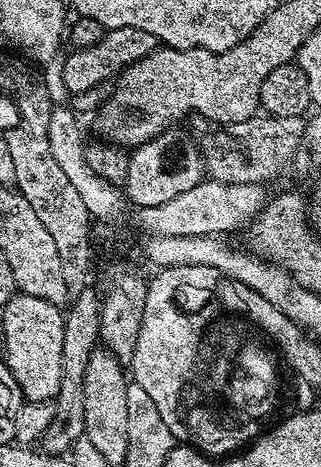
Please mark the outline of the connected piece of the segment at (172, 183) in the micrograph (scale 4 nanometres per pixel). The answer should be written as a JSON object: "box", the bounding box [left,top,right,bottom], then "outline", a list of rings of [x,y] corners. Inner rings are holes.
{"box":[124,129,204,208],"outline":[[[171,129],[152,137],[144,145],[133,148],[129,152],[127,179],[124,181],[125,198],[135,208],[152,208],[164,205],[164,201],[172,201],[180,193],[188,193],[192,185],[203,182],[204,170],[202,153],[197,142],[185,139],[178,129]]]}

